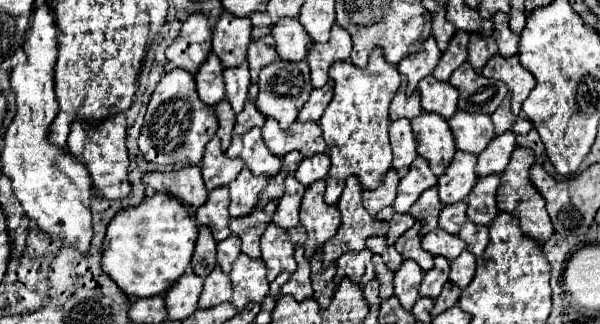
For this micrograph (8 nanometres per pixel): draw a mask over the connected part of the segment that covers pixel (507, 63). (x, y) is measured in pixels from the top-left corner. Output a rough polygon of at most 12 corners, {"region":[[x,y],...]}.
{"region":[[492,57],[484,77],[502,81],[512,95],[512,113],[536,85],[518,57]]}

